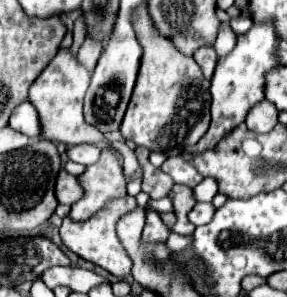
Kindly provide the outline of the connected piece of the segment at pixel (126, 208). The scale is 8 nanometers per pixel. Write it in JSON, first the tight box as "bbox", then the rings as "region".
{"bbox":[60,196,138,278],"region":[[[124,196],[120,200],[110,202],[104,210],[100,210],[96,216],[92,216],[86,222],[72,222],[70,218],[64,218],[64,222],[60,226],[60,238],[62,238],[64,246],[68,250],[72,250],[74,254],[78,254],[80,258],[84,258],[84,260],[108,270],[116,278],[126,278],[126,276],[130,276],[130,270],[132,270],[132,258],[128,258],[128,252],[124,250],[122,242],[118,242],[120,238],[116,234],[116,222],[124,214],[132,212],[136,206],[138,206],[136,198]]]}

